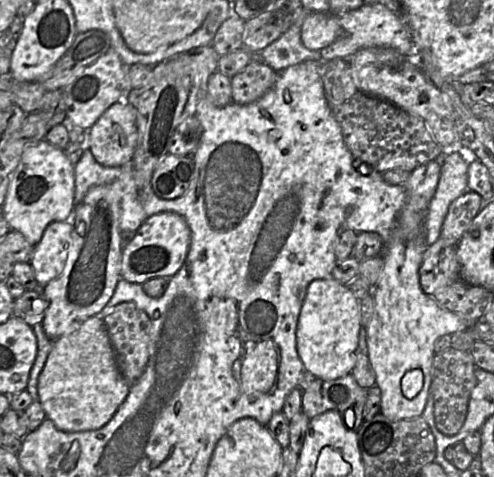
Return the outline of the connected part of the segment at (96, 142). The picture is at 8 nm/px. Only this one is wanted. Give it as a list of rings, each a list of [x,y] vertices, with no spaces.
[[[128,102],[112,104],[90,128],[90,151],[105,167],[131,163],[138,145],[136,109]]]

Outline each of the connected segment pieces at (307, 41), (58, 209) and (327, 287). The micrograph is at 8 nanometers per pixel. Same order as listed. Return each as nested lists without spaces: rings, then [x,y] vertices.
[[[314,11],[305,17],[301,29],[301,40],[309,50],[322,50],[330,46],[338,37],[337,15]]]
[[[42,139],[24,149],[1,207],[11,230],[21,233],[35,247],[51,222],[70,220],[75,209],[74,190],[74,165],[64,150]]]
[[[332,277],[313,280],[308,285],[296,328],[297,352],[305,370],[321,379],[337,379],[351,374],[356,364],[360,328],[359,300],[353,295],[348,286]]]

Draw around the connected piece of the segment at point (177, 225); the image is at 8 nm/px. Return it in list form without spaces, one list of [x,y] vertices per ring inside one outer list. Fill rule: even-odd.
[[[161,212],[148,217],[122,249],[121,278],[141,285],[151,278],[172,278],[183,266],[190,243],[191,232],[181,215]]]

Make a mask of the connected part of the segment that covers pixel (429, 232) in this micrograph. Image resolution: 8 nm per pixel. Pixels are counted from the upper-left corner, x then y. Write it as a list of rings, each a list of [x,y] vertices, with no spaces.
[[[457,152],[444,155],[436,191],[424,219],[425,239],[428,246],[440,238],[441,227],[449,205],[468,189],[469,164]]]

